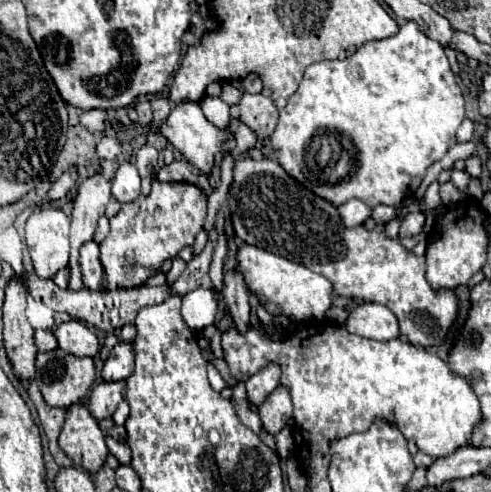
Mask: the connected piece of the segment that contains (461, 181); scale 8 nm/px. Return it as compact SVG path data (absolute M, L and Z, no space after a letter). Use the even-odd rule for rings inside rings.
M452 169L450 180L456 184L458 190L466 190L466 186L470 182L470 175L466 171Z

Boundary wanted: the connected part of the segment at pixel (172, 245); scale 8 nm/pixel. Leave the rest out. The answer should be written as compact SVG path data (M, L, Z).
M152 182L148 196L140 194L134 202L122 204L122 210L110 218L110 234L100 244L104 266L102 290L128 290L142 286L160 272L166 258L174 258L184 246L192 246L206 218L206 196L194 184Z

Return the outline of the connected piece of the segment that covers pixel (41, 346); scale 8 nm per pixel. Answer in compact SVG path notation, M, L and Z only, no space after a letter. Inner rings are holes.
M36 330L34 340L36 340L36 348L40 352L50 352L50 350L56 350L58 348L56 336L52 332L46 332L46 330Z

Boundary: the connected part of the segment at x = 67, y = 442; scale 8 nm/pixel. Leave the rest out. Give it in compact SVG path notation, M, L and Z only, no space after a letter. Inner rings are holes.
M72 404L68 408L58 444L74 464L90 474L98 472L108 456L104 434L84 404Z

